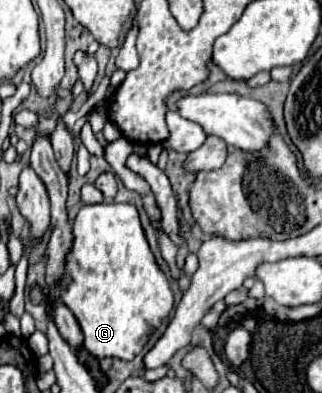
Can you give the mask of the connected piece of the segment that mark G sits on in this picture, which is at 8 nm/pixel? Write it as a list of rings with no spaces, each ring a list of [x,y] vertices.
[[[116,202],[86,204],[86,206],[80,208],[78,216],[76,216],[74,222],[72,222],[72,236],[74,236],[74,238],[72,238],[72,248],[70,248],[70,252],[68,252],[66,260],[64,260],[64,278],[62,278],[66,290],[62,290],[60,298],[62,298],[62,302],[72,310],[72,314],[76,316],[76,320],[78,320],[78,324],[80,324],[80,330],[82,330],[82,334],[84,334],[84,348],[86,348],[92,356],[96,356],[96,358],[114,356],[114,358],[120,358],[120,360],[132,360],[132,358],[144,348],[144,344],[148,342],[152,330],[156,330],[156,328],[162,324],[162,320],[170,314],[170,310],[172,310],[172,306],[174,306],[174,294],[172,294],[172,290],[170,290],[170,282],[168,282],[168,278],[164,276],[164,272],[158,268],[158,264],[156,264],[156,260],[154,260],[154,256],[152,256],[152,252],[150,252],[150,248],[148,248],[148,242],[146,242],[146,238],[144,238],[142,226],[140,226],[138,210],[136,210],[136,206],[132,206],[132,204],[116,204]]]

